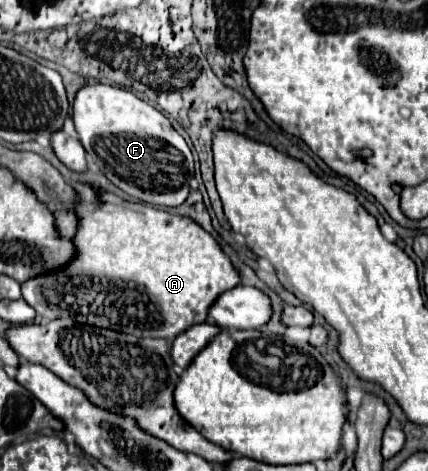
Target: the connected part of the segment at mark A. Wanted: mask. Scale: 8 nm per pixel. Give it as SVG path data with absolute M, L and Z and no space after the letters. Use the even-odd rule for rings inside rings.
M76 184L74 186L80 192L80 200L78 200L78 234L74 236L76 248L78 248L78 256L76 260L66 266L64 270L58 272L50 272L46 276L38 276L32 278L28 282L22 284L22 296L24 300L46 320L54 320L54 318L74 318L82 324L92 324L92 326L100 326L100 328L110 328L116 332L124 332L124 334L134 334L140 338L166 338L166 340L174 340L180 332L186 332L190 326L194 324L202 324L208 320L208 308L218 300L220 294L224 294L226 290L232 290L234 286L240 284L240 272L232 266L232 260L228 258L228 254L220 248L220 244L216 242L216 238L212 234L208 234L204 228L200 228L200 224L196 224L192 218L186 216L178 216L178 214L170 214L166 210L154 208L150 204L140 204L140 202L126 202L114 194L96 194L94 190Z

